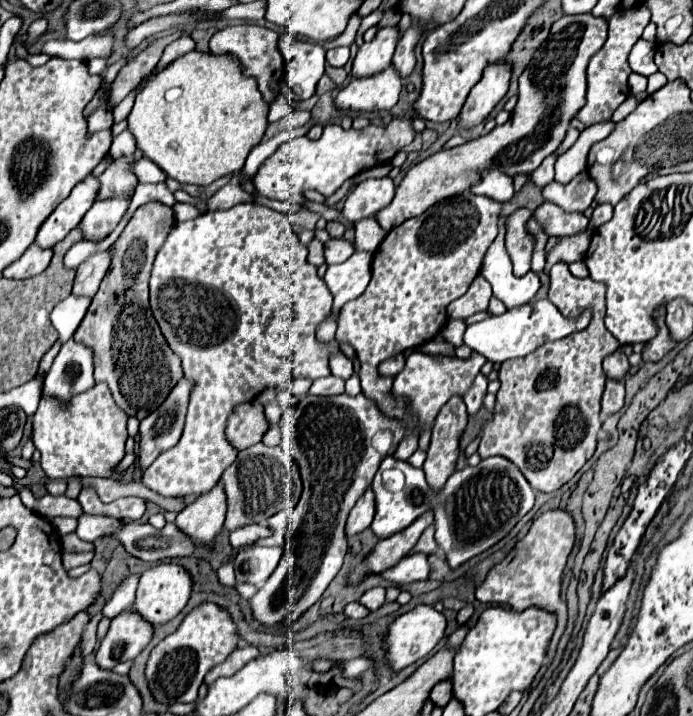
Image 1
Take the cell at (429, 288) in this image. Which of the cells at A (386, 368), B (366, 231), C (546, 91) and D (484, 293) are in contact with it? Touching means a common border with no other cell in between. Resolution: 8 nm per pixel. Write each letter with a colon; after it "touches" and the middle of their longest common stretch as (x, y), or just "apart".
A: touches (383, 361)
B: touches (380, 244)
C: touches (428, 208)
D: touches (460, 296)

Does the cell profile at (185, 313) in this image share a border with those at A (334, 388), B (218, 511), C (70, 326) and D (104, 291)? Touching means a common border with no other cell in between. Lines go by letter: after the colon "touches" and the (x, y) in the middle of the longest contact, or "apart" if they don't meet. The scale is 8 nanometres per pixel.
A: touches (321, 377)
B: touches (210, 488)
C: apart
D: touches (167, 341)

